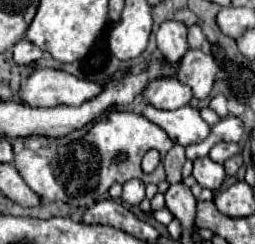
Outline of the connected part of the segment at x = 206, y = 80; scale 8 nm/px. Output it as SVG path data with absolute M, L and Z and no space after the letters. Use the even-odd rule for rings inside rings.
M188 49L188 53L180 61L180 69L178 69L176 77L184 85L192 87L194 97L204 99L204 97L208 97L208 93L212 89L216 71L218 71L218 65L212 55L204 53L202 49Z

